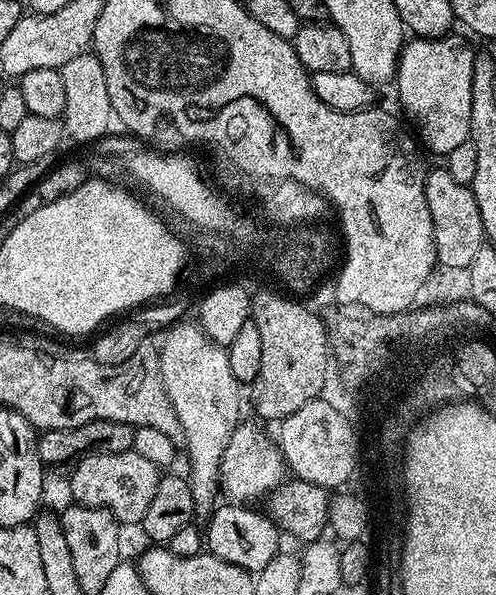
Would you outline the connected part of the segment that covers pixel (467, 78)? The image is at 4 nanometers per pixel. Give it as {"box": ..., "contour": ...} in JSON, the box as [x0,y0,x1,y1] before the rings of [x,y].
{"box":[399,35,477,158],"contour":[[[455,35],[436,40],[408,39],[399,54],[399,100],[419,123],[418,135],[421,140],[423,135],[426,151],[436,152],[439,158],[446,158],[449,150],[461,146],[471,134],[469,114],[473,106],[473,66],[477,52]]]}

